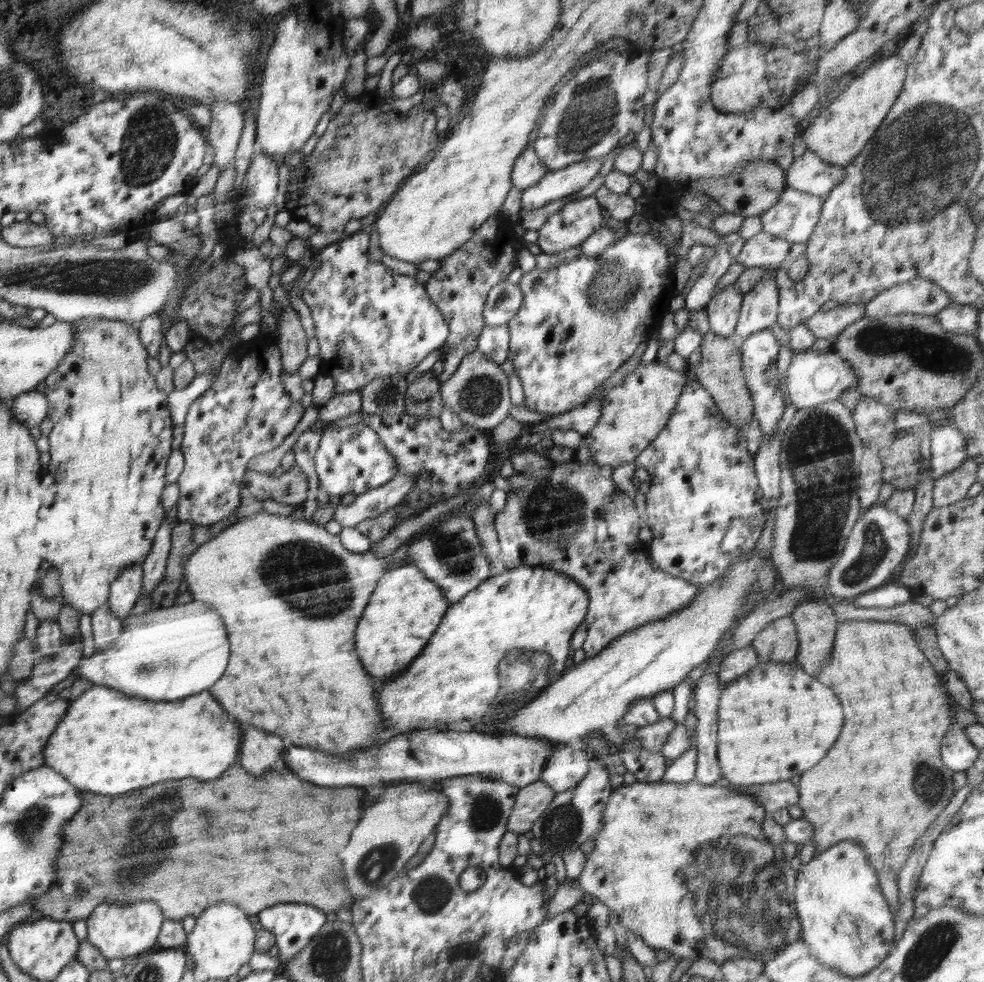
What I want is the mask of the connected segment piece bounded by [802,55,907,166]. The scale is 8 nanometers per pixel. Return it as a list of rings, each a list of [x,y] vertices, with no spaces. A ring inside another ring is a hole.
[[[897,55],[875,58],[875,61],[870,63],[870,68],[854,76],[842,94],[836,96],[834,101],[826,103],[814,123],[803,124],[805,132],[802,140],[807,150],[832,165],[846,166],[852,162],[878,131],[880,122],[886,118],[898,98],[904,86],[906,67],[907,64]]]

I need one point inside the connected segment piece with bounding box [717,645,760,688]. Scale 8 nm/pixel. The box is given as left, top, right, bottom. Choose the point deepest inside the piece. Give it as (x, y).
(737, 662)

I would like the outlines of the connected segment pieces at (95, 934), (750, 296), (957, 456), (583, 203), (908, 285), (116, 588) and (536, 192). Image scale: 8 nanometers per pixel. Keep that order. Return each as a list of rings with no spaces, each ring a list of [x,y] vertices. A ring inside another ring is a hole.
[[[139,901],[134,904],[102,904],[94,916],[85,919],[87,924],[87,942],[92,944],[107,960],[133,957],[144,953],[148,948],[157,946],[162,923],[165,921],[162,909],[154,902]]]
[[[771,268],[768,274],[756,282],[756,286],[742,296],[738,324],[734,329],[736,336],[748,338],[754,332],[771,328],[777,324],[779,308],[779,290],[776,282],[777,268]]]
[[[946,419],[941,426],[933,425],[929,437],[932,477],[935,479],[950,474],[968,459],[964,435]]]
[[[593,195],[569,202],[553,213],[538,230],[542,253],[556,253],[580,246],[605,225],[601,206]]]
[[[916,277],[894,285],[869,300],[864,317],[872,319],[900,313],[936,315],[950,303],[950,297],[942,287],[930,279]]]
[[[134,564],[126,568],[112,584],[107,601],[110,613],[116,618],[126,618],[131,613],[136,602],[141,598],[143,570],[142,566]]]
[[[594,158],[550,171],[536,184],[525,188],[520,198],[521,209],[538,209],[549,202],[579,191],[597,176],[604,158]]]

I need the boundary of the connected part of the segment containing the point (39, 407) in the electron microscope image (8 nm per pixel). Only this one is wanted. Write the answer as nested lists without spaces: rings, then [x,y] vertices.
[[[26,392],[14,398],[10,403],[10,412],[18,422],[26,425],[26,428],[34,428],[49,414],[49,401],[42,392]]]

